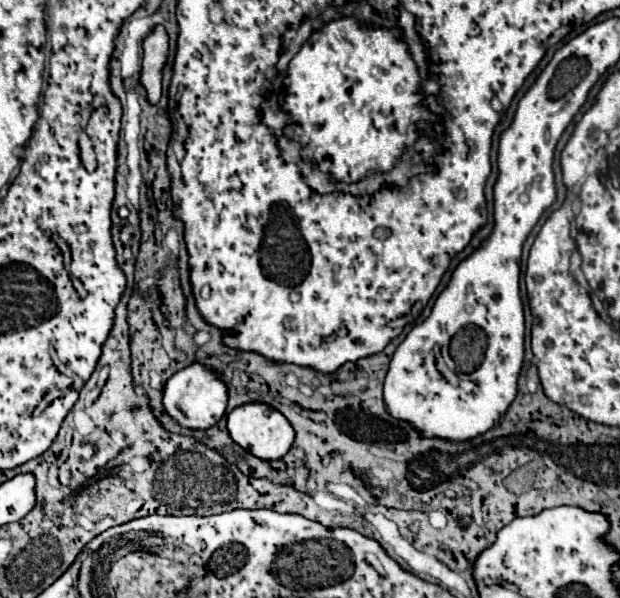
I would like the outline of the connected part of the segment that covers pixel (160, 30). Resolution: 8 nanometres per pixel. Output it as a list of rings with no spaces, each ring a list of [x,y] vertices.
[[[157,26],[143,44],[145,56],[143,56],[143,74],[141,82],[147,90],[149,102],[157,104],[161,98],[161,78],[163,78],[163,68],[167,62],[167,50],[169,50],[169,36],[163,26]]]

